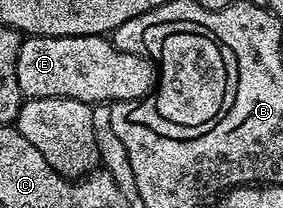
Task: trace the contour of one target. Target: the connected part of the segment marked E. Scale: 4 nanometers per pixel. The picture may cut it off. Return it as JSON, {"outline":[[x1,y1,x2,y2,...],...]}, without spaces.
{"outline":[[104,35,23,38,16,57,16,81,26,99,64,97,91,105,145,99,156,86,156,68,144,55,124,53]]}

